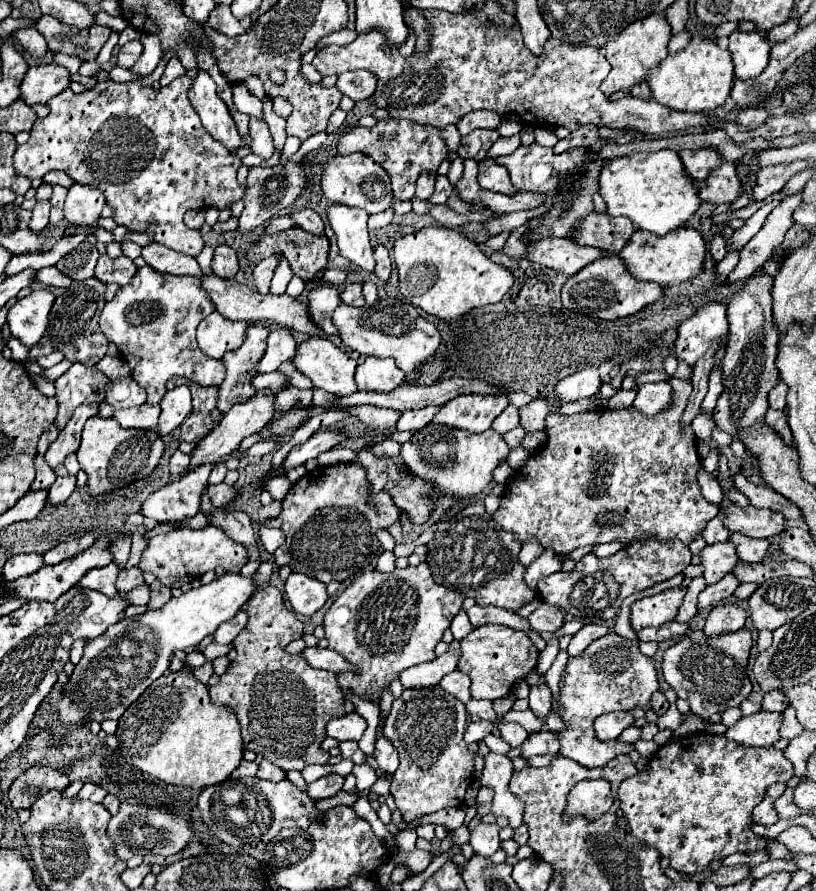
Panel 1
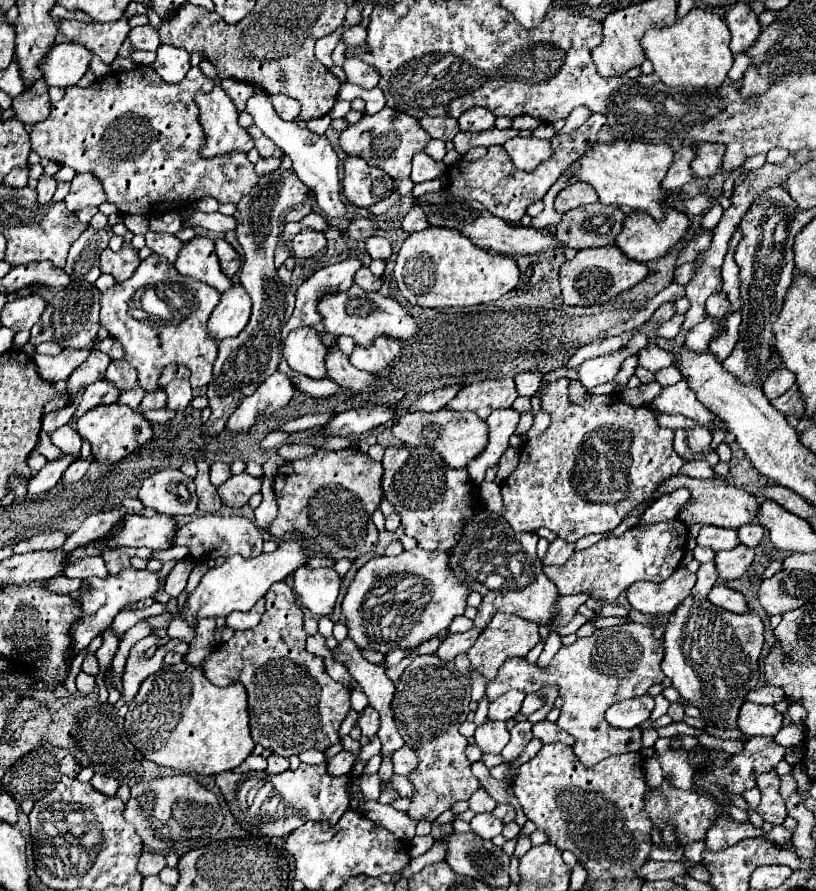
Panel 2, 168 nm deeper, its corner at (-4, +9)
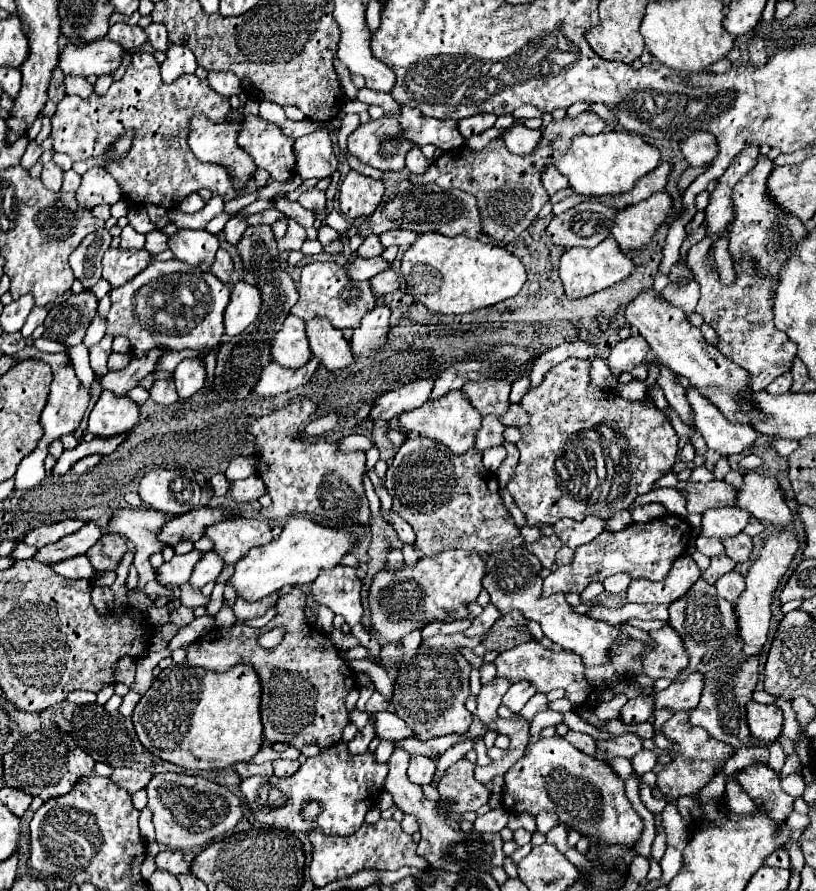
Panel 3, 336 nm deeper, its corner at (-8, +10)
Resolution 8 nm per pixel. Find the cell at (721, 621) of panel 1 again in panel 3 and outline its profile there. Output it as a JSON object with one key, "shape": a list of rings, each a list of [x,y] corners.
{"shape":[[[729,571],[717,579],[715,587],[717,587],[719,597],[735,603],[741,597],[741,593],[745,591],[745,579],[737,571]]]}

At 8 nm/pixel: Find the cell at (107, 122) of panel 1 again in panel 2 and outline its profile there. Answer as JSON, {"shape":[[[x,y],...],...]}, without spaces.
{"shape":[[[153,66],[111,72],[109,76],[97,78],[87,88],[67,88],[65,96],[53,104],[49,120],[33,126],[31,146],[41,158],[71,166],[77,172],[93,172],[103,182],[107,202],[115,204],[121,214],[157,216],[159,212],[181,210],[197,202],[201,196],[213,196],[219,202],[237,204],[259,182],[259,176],[247,156],[241,152],[217,156],[217,160],[201,160],[201,156],[197,156],[203,134],[193,98],[199,90],[209,92],[213,86],[215,82],[207,78],[201,68],[191,68],[179,84],[165,84]]]}

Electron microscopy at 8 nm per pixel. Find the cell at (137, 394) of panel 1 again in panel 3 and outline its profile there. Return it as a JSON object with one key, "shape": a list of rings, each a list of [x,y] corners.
{"shape":[[[111,353],[111,357],[109,357],[109,369],[111,371],[121,371],[121,369],[125,369],[129,365],[129,361],[131,361],[131,355]]]}

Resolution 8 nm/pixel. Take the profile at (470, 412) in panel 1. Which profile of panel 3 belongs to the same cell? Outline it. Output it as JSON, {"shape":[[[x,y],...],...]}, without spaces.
{"shape":[[[487,379],[483,383],[469,381],[463,385],[461,391],[471,401],[471,405],[481,411],[481,415],[491,415],[489,411],[497,411],[493,415],[505,415],[505,411],[511,405],[509,401],[511,383],[507,379]]]}

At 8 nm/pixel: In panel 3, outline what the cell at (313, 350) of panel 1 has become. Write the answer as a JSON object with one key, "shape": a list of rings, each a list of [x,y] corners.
{"shape":[[[289,315],[273,337],[273,361],[277,361],[283,367],[297,369],[303,367],[311,359],[309,351],[309,339],[305,335],[305,321],[297,319],[295,315]]]}

